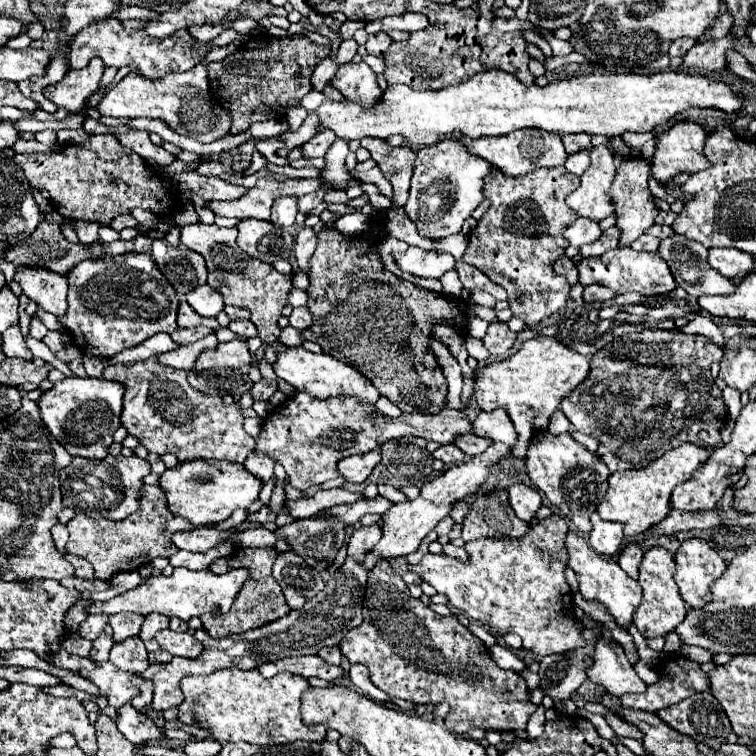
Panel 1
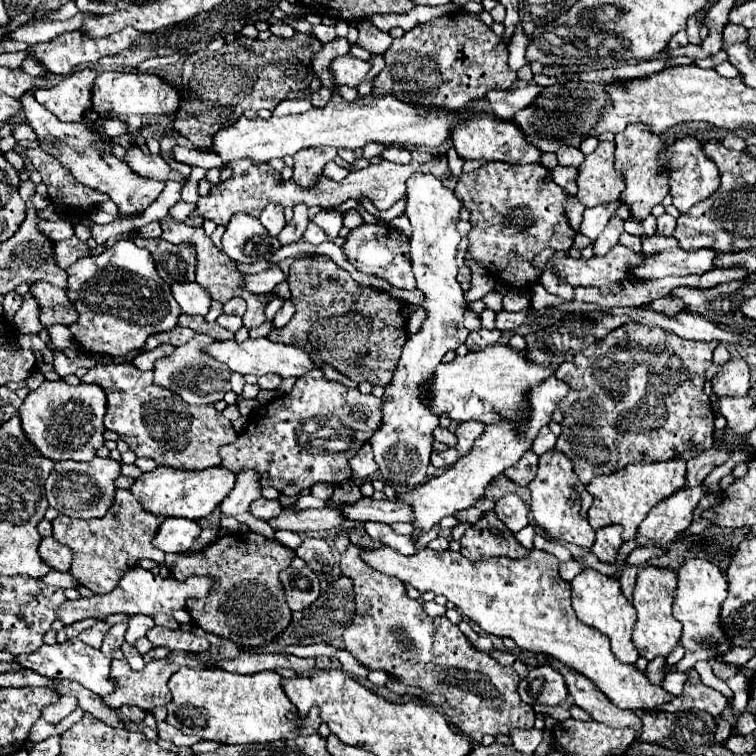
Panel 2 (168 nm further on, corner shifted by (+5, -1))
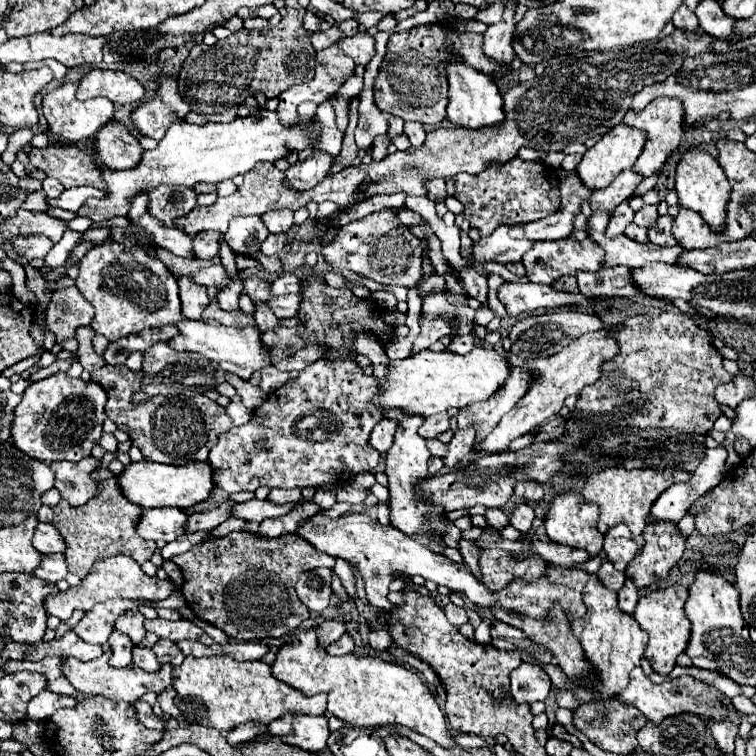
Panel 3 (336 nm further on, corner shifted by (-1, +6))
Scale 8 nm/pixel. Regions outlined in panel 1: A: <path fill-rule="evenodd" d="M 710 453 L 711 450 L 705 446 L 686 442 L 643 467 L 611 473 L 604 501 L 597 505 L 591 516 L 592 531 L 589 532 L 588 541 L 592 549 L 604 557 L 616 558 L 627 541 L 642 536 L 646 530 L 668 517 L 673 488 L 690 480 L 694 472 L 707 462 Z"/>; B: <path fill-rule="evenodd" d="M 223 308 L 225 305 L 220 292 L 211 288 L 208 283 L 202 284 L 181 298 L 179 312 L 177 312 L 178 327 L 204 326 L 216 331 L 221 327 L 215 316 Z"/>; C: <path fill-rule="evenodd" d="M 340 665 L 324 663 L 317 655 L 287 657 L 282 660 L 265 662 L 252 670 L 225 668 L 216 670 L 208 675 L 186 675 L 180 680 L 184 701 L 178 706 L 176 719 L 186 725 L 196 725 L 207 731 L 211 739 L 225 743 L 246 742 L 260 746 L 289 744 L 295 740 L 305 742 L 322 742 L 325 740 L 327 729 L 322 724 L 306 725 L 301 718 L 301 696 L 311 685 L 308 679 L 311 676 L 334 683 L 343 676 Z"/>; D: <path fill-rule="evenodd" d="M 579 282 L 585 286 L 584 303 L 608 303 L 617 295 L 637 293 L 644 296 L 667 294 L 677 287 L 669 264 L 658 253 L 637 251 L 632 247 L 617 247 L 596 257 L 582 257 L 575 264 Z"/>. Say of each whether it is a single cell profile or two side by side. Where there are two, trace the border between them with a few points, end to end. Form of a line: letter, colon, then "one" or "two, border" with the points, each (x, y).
A: two, border (595, 511), (602, 519), (620, 522), (623, 525), (623, 536), (627, 540)
B: two, border (183, 296), (198, 313), (203, 316), (214, 317)
C: two, border (257, 668), (266, 678), (272, 677), (279, 671), (284, 670), (306, 678)
D: two, border (585, 287), (591, 283), (599, 283), (617, 294)

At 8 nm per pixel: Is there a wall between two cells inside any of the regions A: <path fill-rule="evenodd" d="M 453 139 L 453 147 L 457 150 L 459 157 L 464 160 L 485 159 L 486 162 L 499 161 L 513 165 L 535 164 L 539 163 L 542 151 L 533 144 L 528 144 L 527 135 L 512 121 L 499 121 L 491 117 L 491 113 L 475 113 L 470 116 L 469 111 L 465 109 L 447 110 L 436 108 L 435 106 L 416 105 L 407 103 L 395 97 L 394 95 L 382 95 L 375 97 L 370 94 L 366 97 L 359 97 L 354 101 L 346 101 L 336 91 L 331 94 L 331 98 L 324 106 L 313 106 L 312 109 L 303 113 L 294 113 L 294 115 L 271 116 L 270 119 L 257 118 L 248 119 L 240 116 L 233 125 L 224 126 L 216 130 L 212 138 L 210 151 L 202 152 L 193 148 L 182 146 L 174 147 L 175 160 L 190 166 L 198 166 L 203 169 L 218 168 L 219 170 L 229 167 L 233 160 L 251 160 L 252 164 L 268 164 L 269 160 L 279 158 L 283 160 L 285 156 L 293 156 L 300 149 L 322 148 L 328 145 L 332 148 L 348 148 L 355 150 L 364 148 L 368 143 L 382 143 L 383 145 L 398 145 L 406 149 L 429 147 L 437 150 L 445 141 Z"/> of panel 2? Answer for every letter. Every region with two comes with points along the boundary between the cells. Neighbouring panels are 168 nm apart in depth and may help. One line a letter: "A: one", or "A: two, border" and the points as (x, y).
A: two, border (470, 116), (467, 120), (457, 122), (453, 126), (450, 134), (451, 138)

